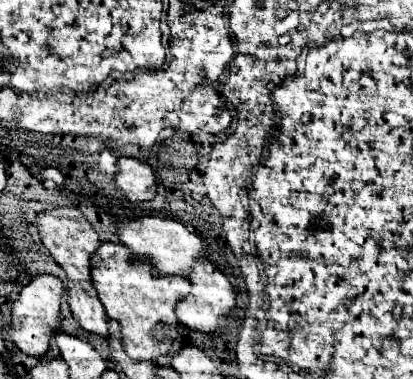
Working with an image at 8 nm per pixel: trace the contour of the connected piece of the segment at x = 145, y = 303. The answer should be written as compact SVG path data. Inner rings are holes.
M103 243L93 255L91 277L99 293L107 315L121 325L121 339L131 359L145 361L171 353L171 347L179 341L179 349L185 345L185 329L175 317L175 307L191 293L191 283L185 277L159 277L153 273L149 261L131 259L131 253L121 243Z

